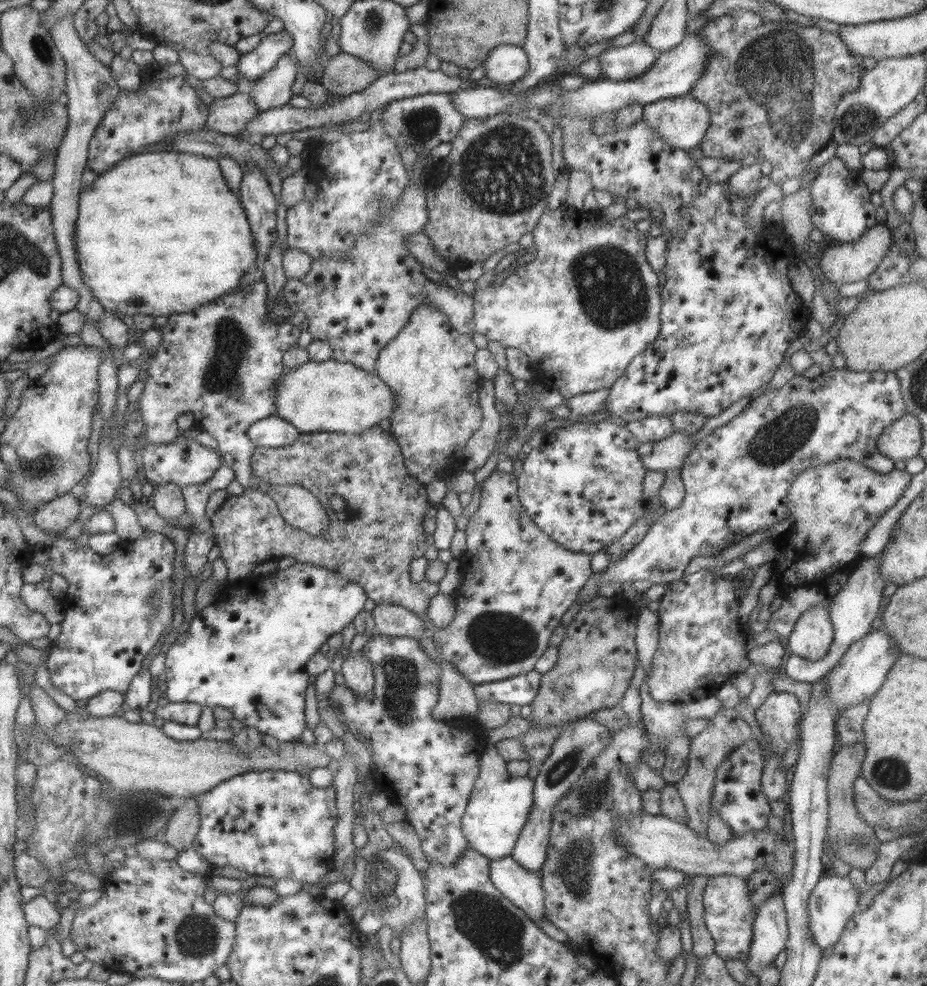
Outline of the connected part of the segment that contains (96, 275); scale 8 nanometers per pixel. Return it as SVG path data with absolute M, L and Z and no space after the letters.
M145 152L123 158L115 166L108 168L105 172L98 173L95 180L89 186L80 189L77 201L77 218L75 218L74 245L76 254L76 265L82 278L82 284L87 286L91 295L104 308L107 314L118 312L133 316L133 314L147 314L147 316L169 316L191 312L194 308L201 306L203 302L215 301L225 294L234 290L239 279L246 273L249 266L255 264L256 252L247 217L243 212L239 196L235 196L224 183L222 172L215 160L205 160L189 153L171 152Z

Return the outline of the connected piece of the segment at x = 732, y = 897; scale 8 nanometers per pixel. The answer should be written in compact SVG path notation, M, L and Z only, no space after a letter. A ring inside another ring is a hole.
M720 874L708 877L704 888L702 905L704 925L714 940L714 953L725 959L737 959L747 963L748 950L752 937L752 922L757 908L748 901L744 878L732 874Z

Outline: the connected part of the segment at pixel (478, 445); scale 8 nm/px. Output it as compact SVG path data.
M487 378L482 379L478 390L478 403L483 418L479 428L473 432L471 438L467 439L462 449L462 454L465 456L463 469L466 471L473 473L480 468L497 445L500 414L493 407L495 399L493 381Z

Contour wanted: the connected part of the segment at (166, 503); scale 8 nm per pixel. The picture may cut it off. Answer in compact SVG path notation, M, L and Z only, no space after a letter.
M165 483L153 486L149 501L155 513L166 522L179 519L185 513L185 504L181 490L175 484Z

